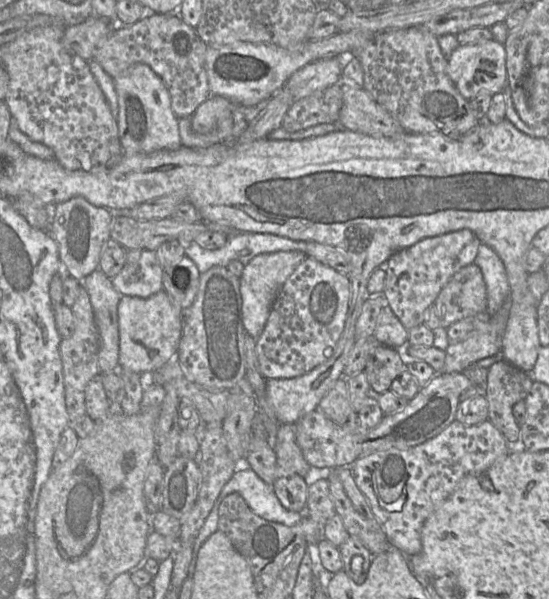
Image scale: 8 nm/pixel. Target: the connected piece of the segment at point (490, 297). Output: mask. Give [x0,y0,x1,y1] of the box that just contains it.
[474,244,510,315]

